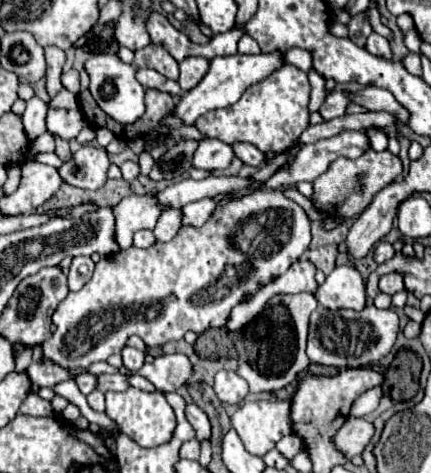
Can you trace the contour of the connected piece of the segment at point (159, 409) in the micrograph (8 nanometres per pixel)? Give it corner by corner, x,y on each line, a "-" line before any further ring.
129,388
127,392
105,392
105,402
107,402
107,416
115,420
121,426
121,430
129,434
129,438
133,438
139,446
153,448
171,440
177,420
173,408
167,404
163,394

